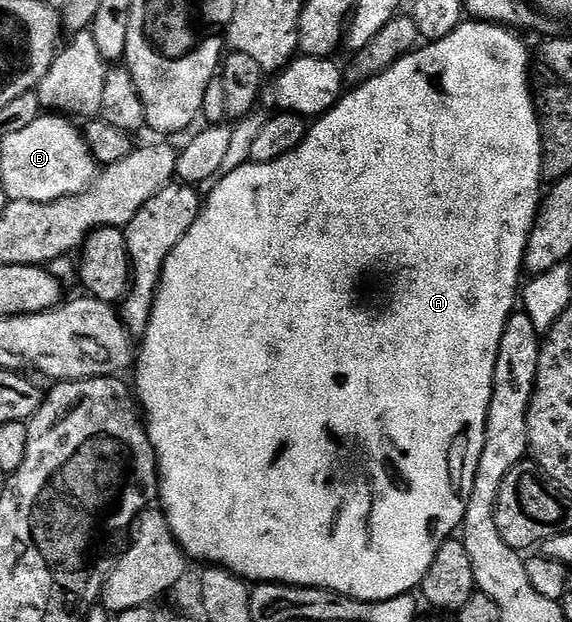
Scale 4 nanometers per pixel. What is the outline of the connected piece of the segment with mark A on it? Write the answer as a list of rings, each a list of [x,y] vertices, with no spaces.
[[[464,22],[457,30],[453,30],[453,34],[424,43],[414,52],[402,56],[392,68],[385,70],[377,78],[352,87],[351,93],[348,91],[343,94],[331,109],[308,127],[307,138],[301,146],[297,146],[297,150],[285,154],[285,158],[272,164],[248,162],[228,176],[219,176],[219,185],[202,201],[197,222],[189,226],[185,238],[181,238],[181,242],[177,242],[177,246],[169,254],[155,295],[147,333],[141,337],[137,363],[133,368],[133,388],[145,417],[147,433],[155,451],[155,461],[159,463],[158,499],[177,542],[192,561],[204,560],[204,565],[228,568],[234,576],[248,582],[328,588],[358,600],[388,600],[414,593],[422,585],[439,547],[460,531],[465,510],[469,506],[469,494],[473,494],[477,462],[485,446],[487,411],[493,390],[493,370],[497,366],[497,350],[501,346],[501,334],[507,320],[516,311],[517,301],[521,296],[519,275],[524,275],[525,272],[525,246],[529,242],[535,215],[539,213],[541,193],[545,188],[541,130],[535,116],[533,88],[532,85],[527,85],[527,48],[515,36],[518,35],[511,28],[500,27],[496,23]]]

